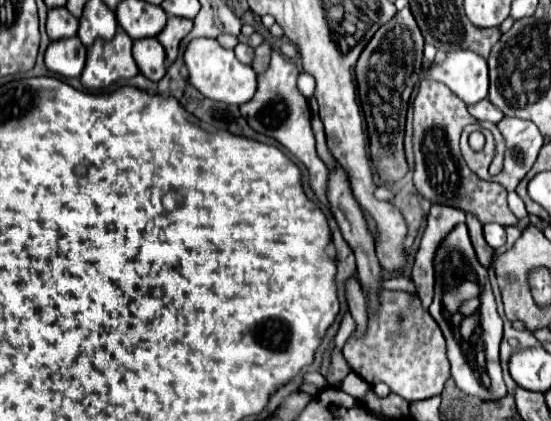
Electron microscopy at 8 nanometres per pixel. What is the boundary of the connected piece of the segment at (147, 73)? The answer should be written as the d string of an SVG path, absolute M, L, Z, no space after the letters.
M152 37L152 39L134 41L132 57L134 57L136 65L140 67L140 73L144 77L148 77L150 81L160 81L164 77L166 53L164 53L164 47L160 47L158 39Z

